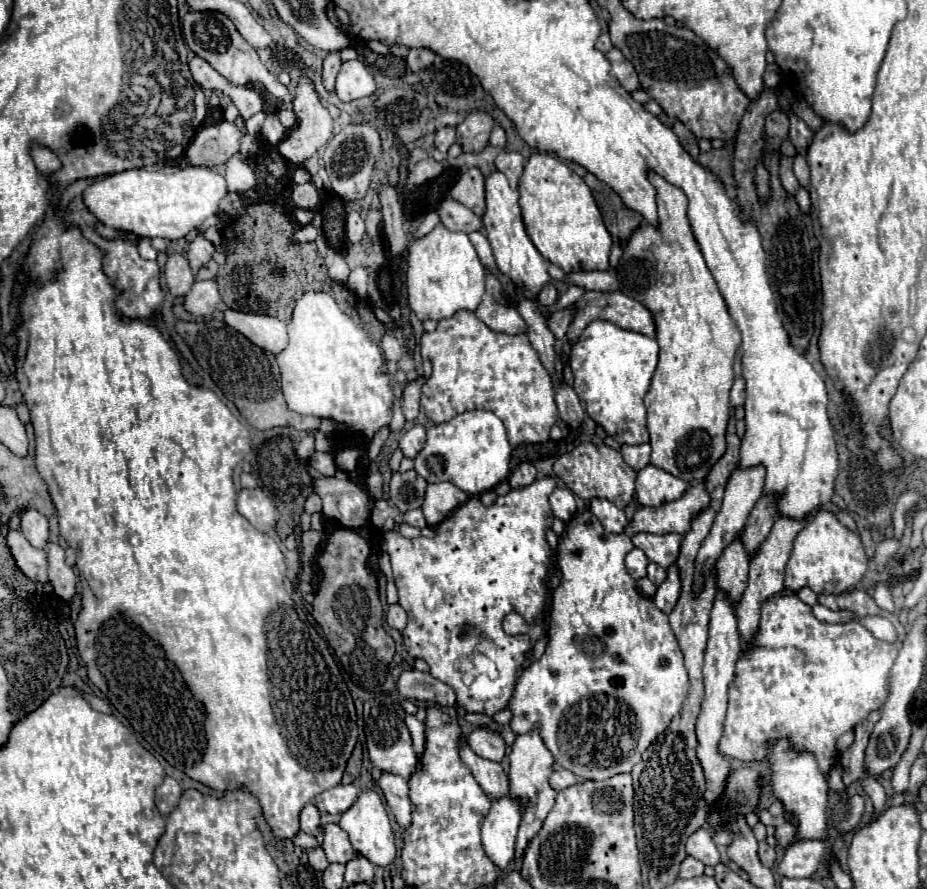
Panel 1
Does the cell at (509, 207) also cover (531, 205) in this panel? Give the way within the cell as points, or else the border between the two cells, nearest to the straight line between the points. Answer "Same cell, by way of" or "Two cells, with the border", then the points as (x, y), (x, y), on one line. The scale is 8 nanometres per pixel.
Two cells, with the border (518, 188), (520, 192), (519, 204), (521, 205), (527, 232), (533, 244), (535, 244), (535, 248), (539, 250), (541, 256), (548, 263)

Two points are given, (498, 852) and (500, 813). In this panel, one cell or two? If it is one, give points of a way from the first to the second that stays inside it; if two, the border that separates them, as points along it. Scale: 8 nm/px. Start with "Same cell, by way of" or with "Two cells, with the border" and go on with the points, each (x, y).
Same cell, by way of (497, 833)

